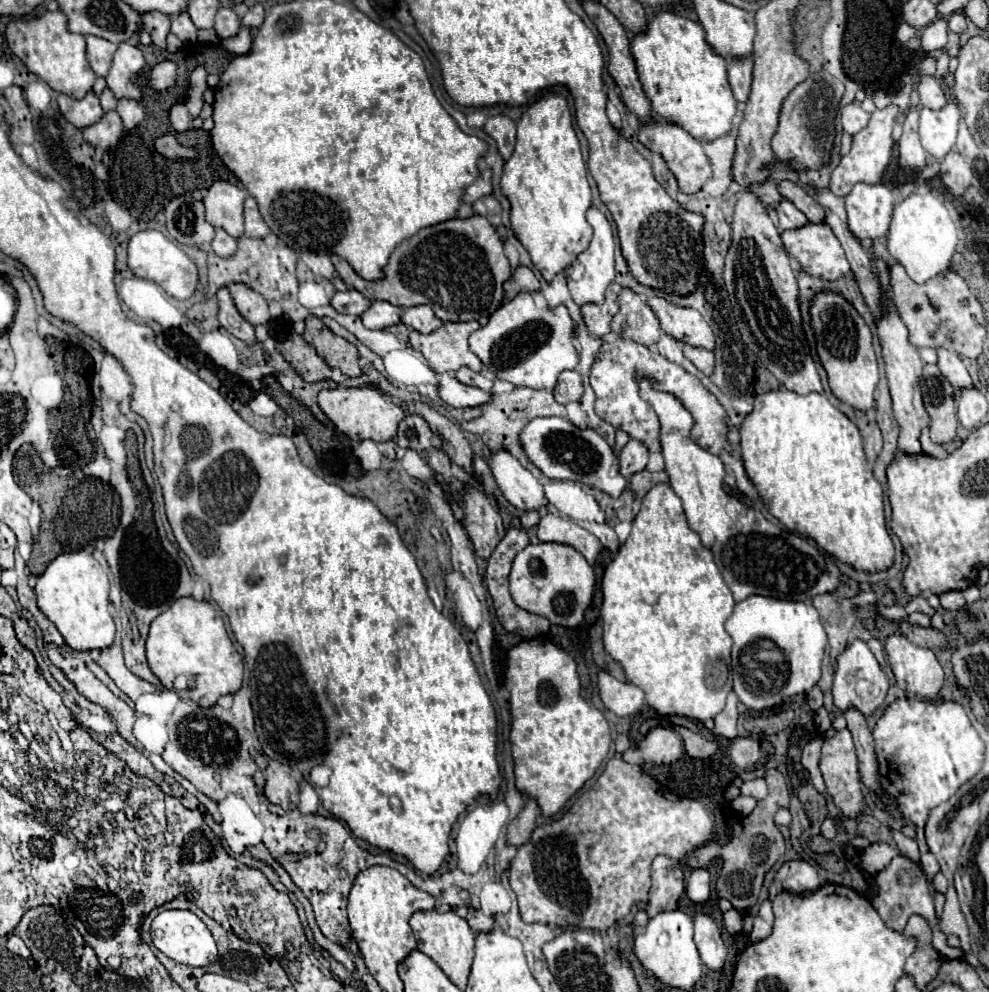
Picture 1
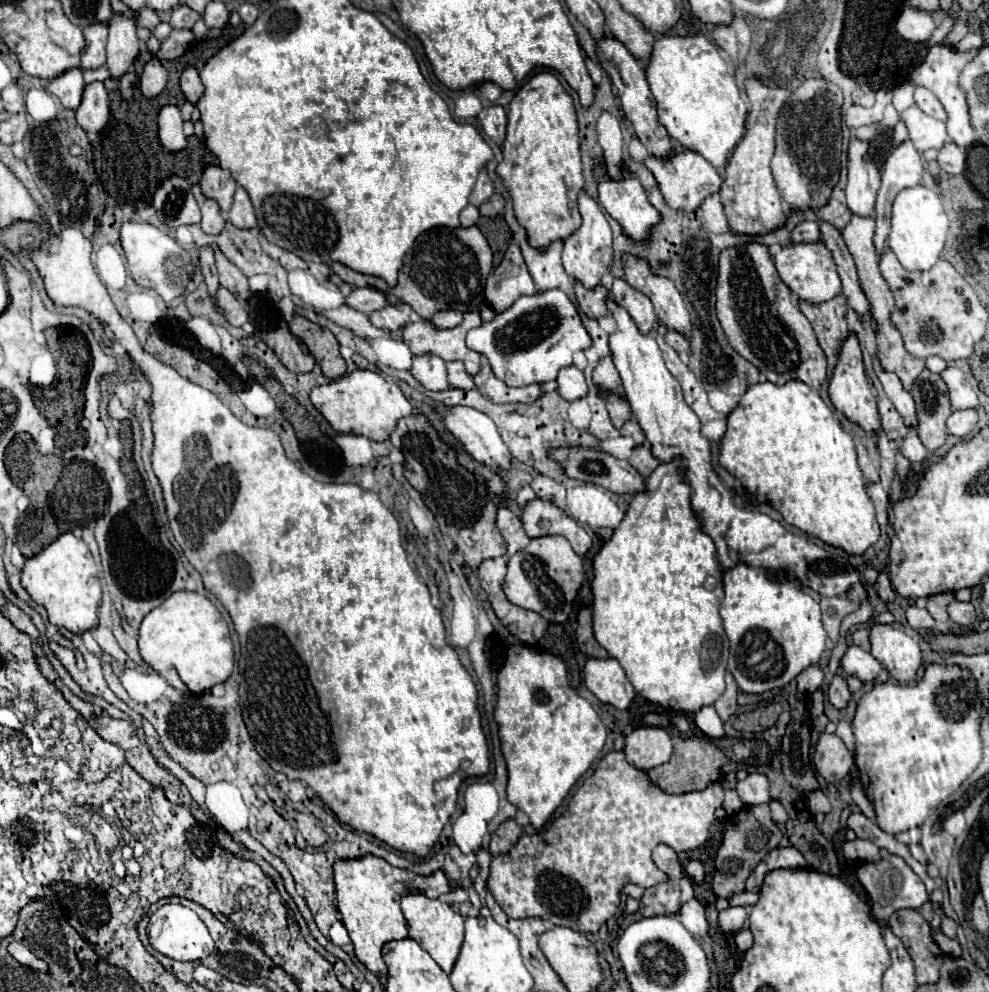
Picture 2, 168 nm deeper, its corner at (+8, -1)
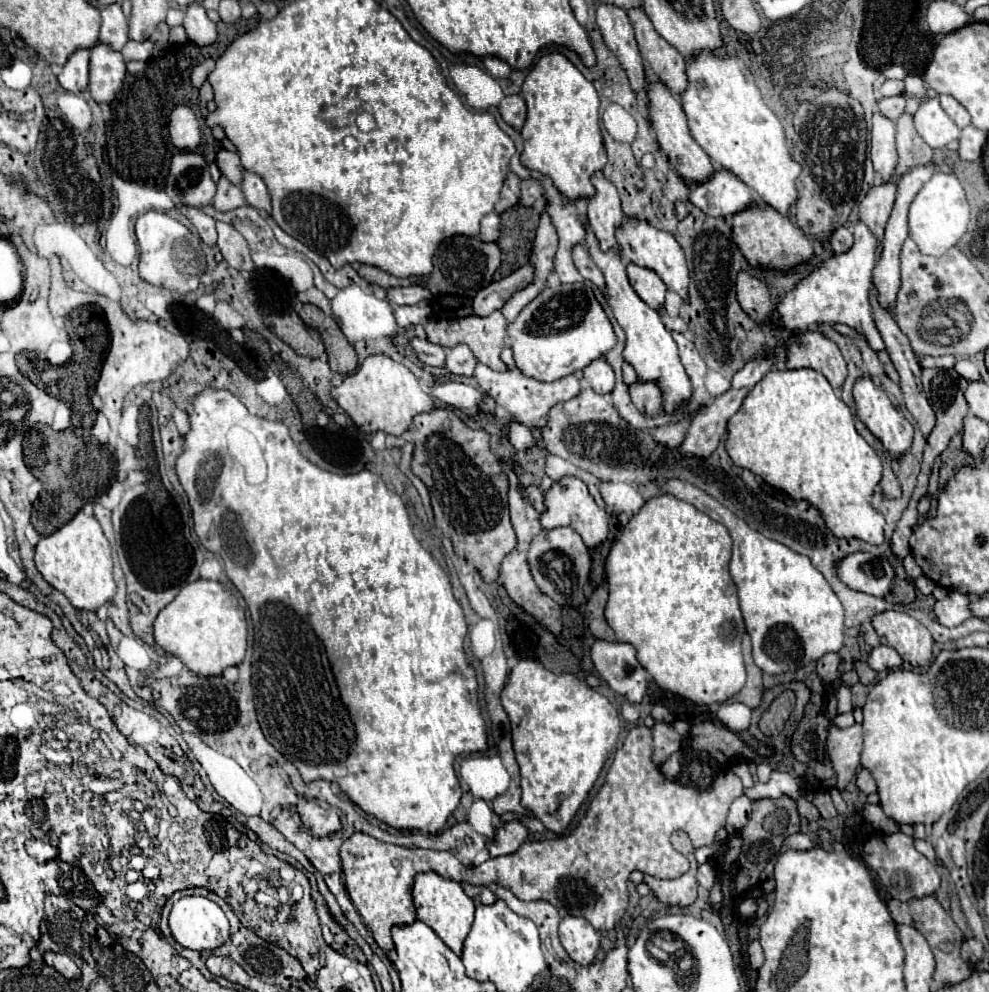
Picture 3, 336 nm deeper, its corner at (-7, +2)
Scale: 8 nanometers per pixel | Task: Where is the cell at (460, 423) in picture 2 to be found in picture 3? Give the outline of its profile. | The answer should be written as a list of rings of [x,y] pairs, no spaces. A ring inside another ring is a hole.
[[[435,377],[435,383],[431,385],[431,395],[447,405],[461,409],[467,415],[477,413],[481,403],[481,393],[473,385],[451,381],[447,377]]]

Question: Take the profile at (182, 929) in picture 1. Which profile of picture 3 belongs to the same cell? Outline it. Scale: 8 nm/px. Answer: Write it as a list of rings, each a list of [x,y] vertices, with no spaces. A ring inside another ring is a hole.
[[[181,897],[169,915],[169,929],[187,949],[217,949],[229,939],[229,921],[223,909],[207,897]]]

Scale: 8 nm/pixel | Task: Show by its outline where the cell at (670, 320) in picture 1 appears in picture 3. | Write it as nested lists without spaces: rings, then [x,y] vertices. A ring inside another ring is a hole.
[[[625,217],[623,223],[615,231],[615,237],[619,241],[621,253],[627,255],[629,261],[633,261],[635,265],[653,269],[663,279],[663,283],[669,289],[677,291],[683,299],[687,299],[689,269],[687,269],[687,261],[685,261],[683,249],[681,249],[681,245],[675,241],[675,237],[671,233],[653,227],[649,221],[643,221],[643,219],[637,219],[637,217]]]

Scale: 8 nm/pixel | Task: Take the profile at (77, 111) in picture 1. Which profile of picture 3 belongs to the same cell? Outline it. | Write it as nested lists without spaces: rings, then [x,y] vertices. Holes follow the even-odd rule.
[[[77,49],[63,65],[59,73],[59,83],[63,85],[63,89],[79,93],[87,89],[87,77],[89,77],[89,49]]]

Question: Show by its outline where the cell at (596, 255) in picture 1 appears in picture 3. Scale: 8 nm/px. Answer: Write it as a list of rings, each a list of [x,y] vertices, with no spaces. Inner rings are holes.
[[[595,173],[591,177],[591,183],[595,185],[597,193],[589,199],[587,217],[589,217],[591,229],[599,239],[601,249],[607,251],[611,247],[619,247],[615,239],[615,227],[621,225],[625,213],[621,211],[619,193],[609,179],[605,179],[601,173]]]

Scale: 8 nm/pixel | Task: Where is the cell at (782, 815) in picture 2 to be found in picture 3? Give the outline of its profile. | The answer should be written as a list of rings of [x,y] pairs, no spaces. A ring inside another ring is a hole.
[[[799,797],[797,803],[799,803],[799,815],[801,817],[806,818],[808,821],[819,820],[820,813],[812,802],[805,799],[805,797]]]

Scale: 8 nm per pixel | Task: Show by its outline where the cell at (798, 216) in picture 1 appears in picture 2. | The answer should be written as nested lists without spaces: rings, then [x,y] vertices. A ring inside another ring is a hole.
[[[802,220],[800,224],[796,224],[790,236],[792,236],[792,242],[818,242],[820,240],[818,224],[812,220]]]

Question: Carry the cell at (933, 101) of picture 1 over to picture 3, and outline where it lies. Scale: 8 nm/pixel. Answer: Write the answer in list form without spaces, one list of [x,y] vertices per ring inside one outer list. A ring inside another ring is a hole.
[[[941,95],[939,101],[941,101],[941,107],[945,109],[945,113],[947,113],[961,129],[967,127],[967,125],[971,125],[971,117],[969,117],[967,109],[965,109],[957,99],[953,99],[951,95]]]

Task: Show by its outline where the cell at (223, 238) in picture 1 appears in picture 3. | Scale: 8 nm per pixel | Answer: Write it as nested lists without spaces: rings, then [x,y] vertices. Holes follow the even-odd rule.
[[[221,175],[219,183],[217,183],[217,193],[213,197],[213,205],[215,205],[217,211],[237,209],[237,207],[245,205],[243,191],[237,185],[231,185],[231,181],[227,181],[227,177]]]

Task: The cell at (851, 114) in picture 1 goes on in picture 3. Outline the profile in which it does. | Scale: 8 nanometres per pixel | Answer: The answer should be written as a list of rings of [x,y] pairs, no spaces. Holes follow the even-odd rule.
[[[897,95],[897,97],[885,97],[879,101],[879,111],[889,117],[891,121],[895,121],[903,111],[905,111],[905,97]]]

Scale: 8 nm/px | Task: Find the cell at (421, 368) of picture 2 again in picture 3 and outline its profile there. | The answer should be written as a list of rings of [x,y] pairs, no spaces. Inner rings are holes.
[[[413,337],[409,341],[409,345],[425,365],[431,365],[431,367],[443,367],[445,365],[445,349],[441,345],[429,343],[427,339],[419,339],[419,337]]]

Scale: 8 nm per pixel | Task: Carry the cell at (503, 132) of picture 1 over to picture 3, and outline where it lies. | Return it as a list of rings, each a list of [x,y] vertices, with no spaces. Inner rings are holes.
[[[507,95],[499,105],[499,113],[509,125],[513,125],[519,131],[525,123],[525,117],[527,117],[523,97],[521,95]]]

